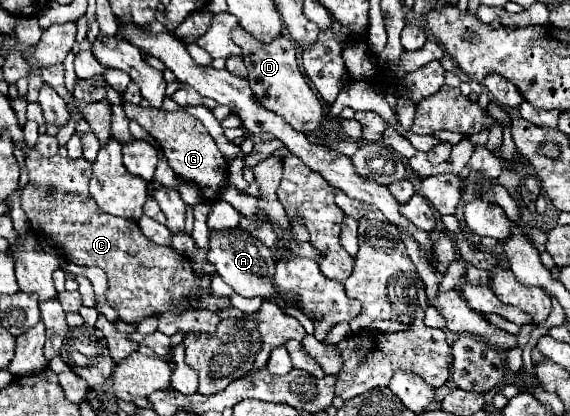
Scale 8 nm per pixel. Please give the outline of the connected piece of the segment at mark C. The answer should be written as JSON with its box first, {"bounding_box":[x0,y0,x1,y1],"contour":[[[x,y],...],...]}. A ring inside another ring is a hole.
{"bounding_box":[22,149,230,323],"contour":[[[32,149],[30,155],[26,157],[26,167],[28,167],[30,181],[22,189],[22,209],[28,217],[32,231],[38,237],[50,237],[56,243],[60,243],[66,251],[64,257],[68,261],[72,261],[74,265],[100,267],[108,275],[108,291],[104,297],[110,303],[110,307],[114,307],[120,313],[122,321],[134,323],[134,321],[142,321],[146,317],[152,317],[152,315],[158,315],[164,311],[188,311],[188,309],[192,309],[188,305],[188,301],[196,291],[202,293],[200,305],[196,305],[200,309],[216,311],[216,309],[226,309],[230,305],[228,297],[212,297],[206,293],[210,277],[194,275],[190,261],[186,257],[176,253],[172,247],[160,247],[160,245],[152,243],[150,239],[146,239],[134,221],[114,217],[114,215],[102,213],[98,209],[96,201],[88,193],[92,165],[86,159],[70,159],[70,157],[62,157],[62,155],[54,155],[50,159],[46,159],[36,149]]]}

